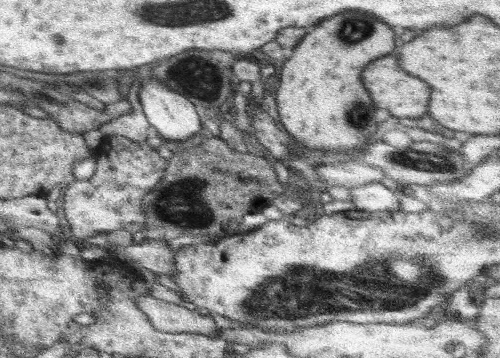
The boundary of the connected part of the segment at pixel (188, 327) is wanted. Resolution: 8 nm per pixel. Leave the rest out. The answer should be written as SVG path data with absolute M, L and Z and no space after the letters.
M141 296L135 299L135 306L143 311L149 323L159 331L167 333L190 333L218 335L222 330L215 324L211 314L201 311L189 311L185 307L154 299L152 296Z

